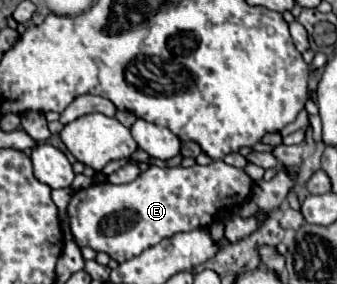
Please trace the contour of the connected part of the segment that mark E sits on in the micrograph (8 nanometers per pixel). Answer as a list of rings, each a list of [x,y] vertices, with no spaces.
[[[212,161],[210,165],[192,165],[192,167],[156,167],[150,165],[144,173],[138,175],[132,183],[112,185],[112,183],[94,183],[86,189],[74,191],[68,203],[68,225],[80,247],[92,247],[94,251],[108,253],[114,261],[124,263],[126,259],[140,255],[144,247],[156,245],[160,239],[166,239],[180,231],[192,231],[200,227],[210,227],[218,213],[224,209],[232,209],[248,201],[252,195],[252,179],[244,173],[244,169],[226,165],[224,161]]]

